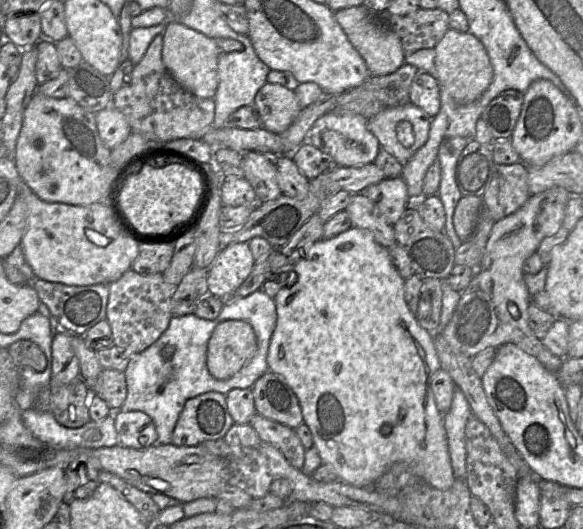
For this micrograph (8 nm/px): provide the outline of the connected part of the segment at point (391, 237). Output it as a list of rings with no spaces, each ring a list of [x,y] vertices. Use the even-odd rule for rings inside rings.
[[[364,193],[353,194],[345,210],[352,226],[369,231],[382,247],[390,248],[396,244],[393,225],[385,220]]]

